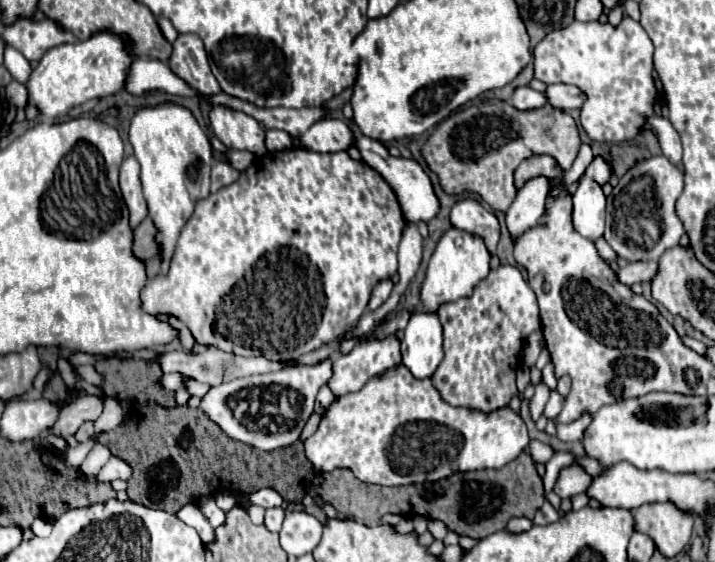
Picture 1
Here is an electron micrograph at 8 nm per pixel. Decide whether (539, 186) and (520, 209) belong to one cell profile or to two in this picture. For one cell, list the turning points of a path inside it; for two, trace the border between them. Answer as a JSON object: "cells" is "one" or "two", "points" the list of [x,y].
{"cells":"one","points":[[527,196]]}

